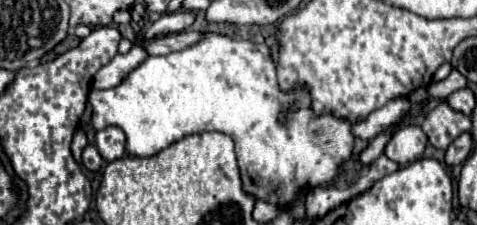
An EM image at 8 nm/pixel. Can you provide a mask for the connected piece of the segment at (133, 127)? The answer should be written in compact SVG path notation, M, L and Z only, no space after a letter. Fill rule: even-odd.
M206 32L200 42L194 46L172 52L168 56L148 56L140 66L136 66L120 86L110 90L92 90L88 101L92 106L92 126L101 130L109 126L118 126L128 138L130 156L152 156L170 144L182 140L190 134L200 134L208 130L218 130L234 138L238 166L242 174L242 184L248 194L258 200L278 204L280 208L288 206L294 200L296 192L304 186L328 186L336 176L338 166L352 156L354 136L350 132L350 122L322 116L316 118L308 108L308 92L298 88L298 98L286 94L278 88L276 66L272 62L270 50L264 44L254 44L248 40L228 38L216 32ZM294 100L302 102L302 110L288 116L288 122L280 122L280 114L290 108Z

